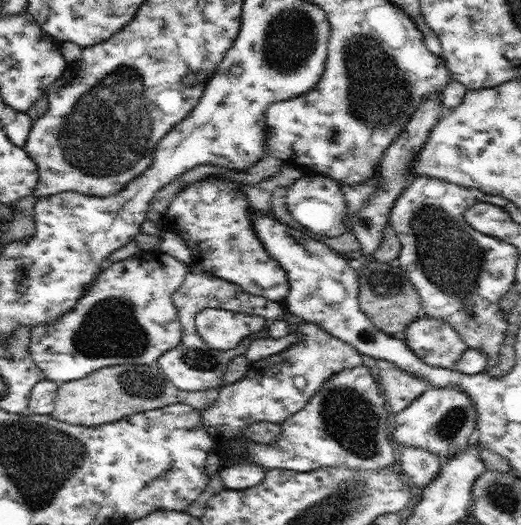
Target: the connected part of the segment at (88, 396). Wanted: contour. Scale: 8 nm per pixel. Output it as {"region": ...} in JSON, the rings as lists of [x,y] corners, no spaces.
{"region":[[[157,362],[149,365],[113,365],[100,368],[87,378],[63,383],[58,388],[54,409],[50,415],[61,422],[95,427],[121,420],[133,413],[163,408],[175,403],[185,403],[202,411],[214,403],[219,391],[219,387],[193,392],[179,390],[166,378]]]}

